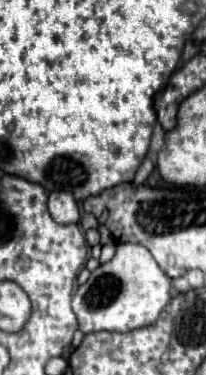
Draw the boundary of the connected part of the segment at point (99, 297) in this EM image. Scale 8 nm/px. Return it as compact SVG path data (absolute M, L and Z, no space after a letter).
M118 244L114 258L100 264L86 284L78 286L72 298L72 310L84 334L90 332L130 332L150 326L158 320L162 308L170 302L170 278L160 270L154 256L140 244Z

